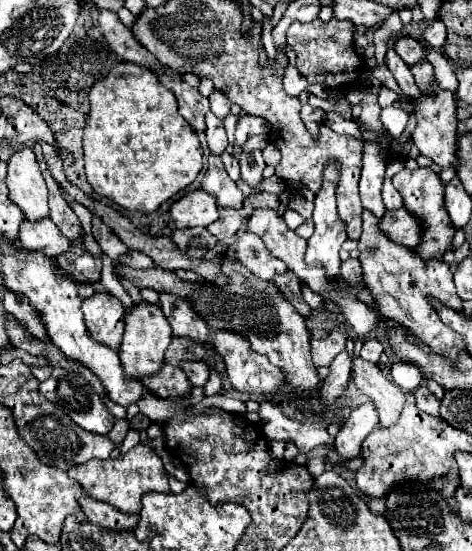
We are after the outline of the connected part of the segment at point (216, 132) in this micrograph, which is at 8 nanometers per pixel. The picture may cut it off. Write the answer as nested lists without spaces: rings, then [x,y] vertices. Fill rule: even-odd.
[[[207,112],[207,132],[205,134],[207,134],[209,150],[213,154],[223,154],[227,148],[227,134],[225,134],[223,122],[213,112]]]

